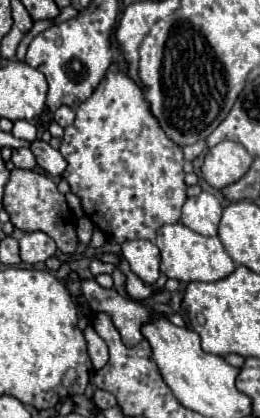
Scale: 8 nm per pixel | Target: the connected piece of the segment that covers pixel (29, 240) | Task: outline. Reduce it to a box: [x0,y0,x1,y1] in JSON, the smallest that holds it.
[19,232,57,264]

